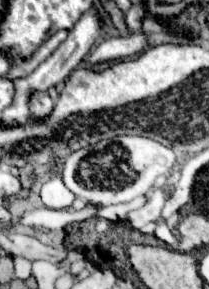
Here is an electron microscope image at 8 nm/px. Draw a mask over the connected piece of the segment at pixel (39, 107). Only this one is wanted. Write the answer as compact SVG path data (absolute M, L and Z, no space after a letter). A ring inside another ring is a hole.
M35 92L33 96L31 96L31 114L33 114L33 118L35 120L45 120L45 118L49 118L49 112L53 112L53 100L47 96L47 94L43 94L43 92Z

